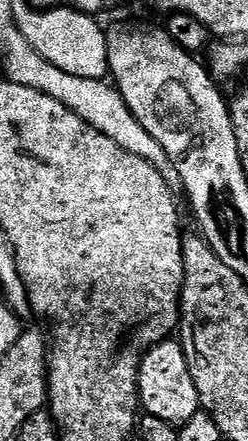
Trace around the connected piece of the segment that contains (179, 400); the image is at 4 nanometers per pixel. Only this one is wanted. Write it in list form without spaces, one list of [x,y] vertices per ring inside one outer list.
[[[167,339],[147,350],[140,363],[138,374],[140,405],[149,416],[164,419],[164,423],[187,425],[200,411],[202,400],[196,391],[196,379],[192,379],[190,364],[181,340]]]

